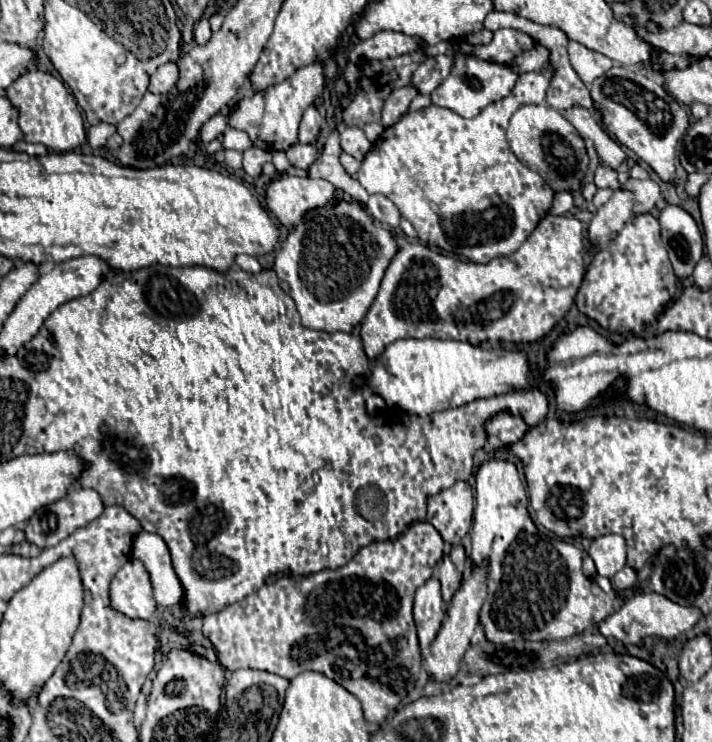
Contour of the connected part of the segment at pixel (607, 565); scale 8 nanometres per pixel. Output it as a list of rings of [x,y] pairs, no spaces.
[[[603,535],[592,540],[589,557],[593,559],[598,575],[611,579],[627,563],[625,539],[621,535]]]

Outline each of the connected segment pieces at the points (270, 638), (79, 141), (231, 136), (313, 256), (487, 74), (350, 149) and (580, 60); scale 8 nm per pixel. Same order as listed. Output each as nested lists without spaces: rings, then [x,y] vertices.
[[[415,523],[415,527],[409,527],[395,541],[375,541],[361,547],[347,567],[323,569],[307,577],[283,577],[261,587],[243,601],[207,615],[203,619],[203,635],[213,643],[217,659],[225,669],[257,669],[283,679],[293,679],[307,669],[319,671],[361,701],[363,715],[369,723],[381,725],[401,703],[399,695],[407,695],[405,687],[409,685],[409,679],[413,683],[419,679],[421,649],[413,621],[413,597],[419,585],[415,581],[425,583],[433,577],[435,565],[443,557],[443,549],[445,541],[431,523]]]
[[[31,69],[7,89],[7,97],[19,109],[19,127],[25,135],[25,141],[41,143],[49,151],[75,151],[87,141],[83,117],[67,87],[57,77],[39,69]]]
[[[227,129],[223,133],[223,145],[225,149],[235,149],[235,151],[245,151],[251,147],[251,139],[243,133],[243,131],[235,131],[235,129]]]
[[[341,199],[331,207],[319,207],[309,211],[303,217],[303,221],[295,229],[291,229],[289,237],[285,239],[285,243],[281,245],[275,257],[275,273],[279,277],[279,285],[295,301],[305,327],[327,331],[327,333],[333,331],[353,333],[353,329],[367,315],[379,291],[383,275],[391,259],[397,255],[397,251],[399,251],[399,243],[397,237],[391,233],[391,229],[377,223],[361,203]]]
[[[455,55],[455,65],[451,75],[435,89],[435,95],[431,93],[431,101],[437,107],[445,107],[455,111],[461,117],[475,117],[481,113],[483,107],[489,103],[495,103],[503,97],[507,97],[517,81],[517,75],[509,65],[499,65],[491,61],[481,61],[475,57],[465,57],[465,55]]]
[[[345,127],[341,131],[341,147],[345,153],[349,153],[357,161],[361,161],[369,153],[371,143],[359,127]]]
[[[569,41],[569,61],[571,61],[573,69],[577,71],[579,79],[581,79],[587,87],[591,87],[591,83],[593,83],[597,77],[605,75],[605,73],[613,67],[611,59],[607,59],[607,57],[601,55],[601,53],[589,51],[587,47],[583,47],[583,45],[577,43],[577,41]]]

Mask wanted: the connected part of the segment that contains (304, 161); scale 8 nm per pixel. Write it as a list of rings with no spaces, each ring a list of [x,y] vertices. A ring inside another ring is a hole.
[[[297,143],[297,145],[301,145],[301,147],[297,147],[297,167],[303,169],[303,171],[307,171],[309,165],[319,155],[319,147],[315,147],[315,145],[303,145],[303,143]]]

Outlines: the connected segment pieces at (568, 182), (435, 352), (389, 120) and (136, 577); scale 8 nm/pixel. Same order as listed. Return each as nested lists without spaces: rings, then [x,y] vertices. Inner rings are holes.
[[[547,103],[519,107],[507,127],[507,143],[515,157],[531,171],[543,175],[553,191],[577,191],[587,171],[585,141],[575,127]]]
[[[401,339],[391,343],[371,365],[371,379],[357,379],[371,385],[389,405],[399,405],[411,415],[431,415],[471,403],[473,399],[495,397],[509,391],[537,387],[529,359],[523,351],[485,351],[479,345],[453,339]]]
[[[407,85],[407,87],[391,91],[391,95],[387,97],[385,107],[381,111],[381,123],[383,123],[383,127],[395,125],[409,111],[409,105],[411,105],[411,101],[417,95],[419,95],[419,91],[413,85]]]
[[[127,561],[113,577],[111,605],[129,619],[149,619],[157,611],[149,575],[141,561]]]

